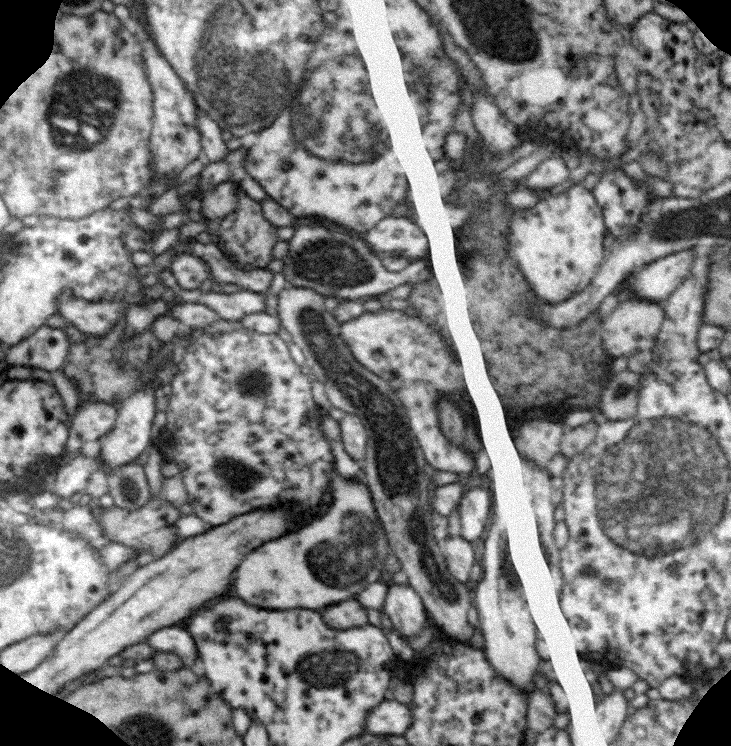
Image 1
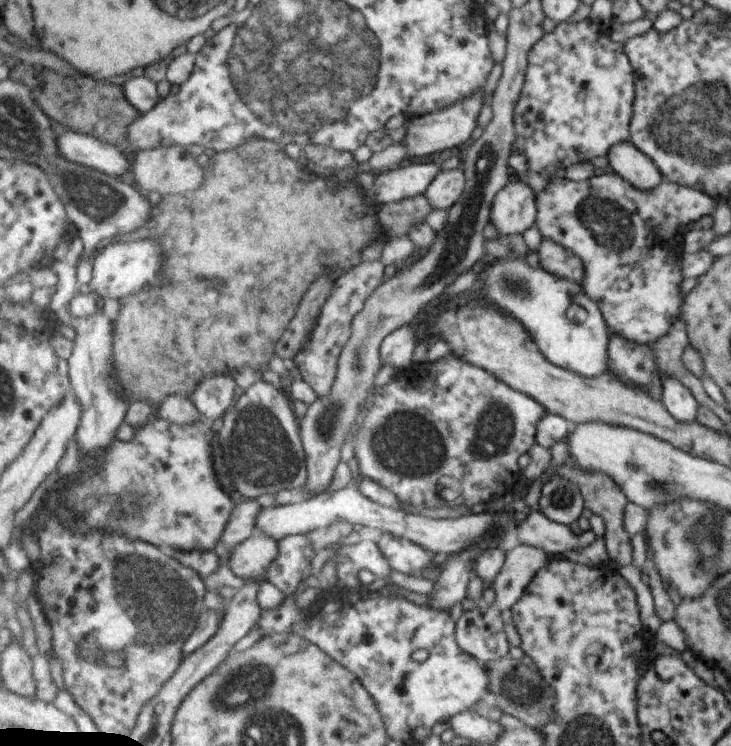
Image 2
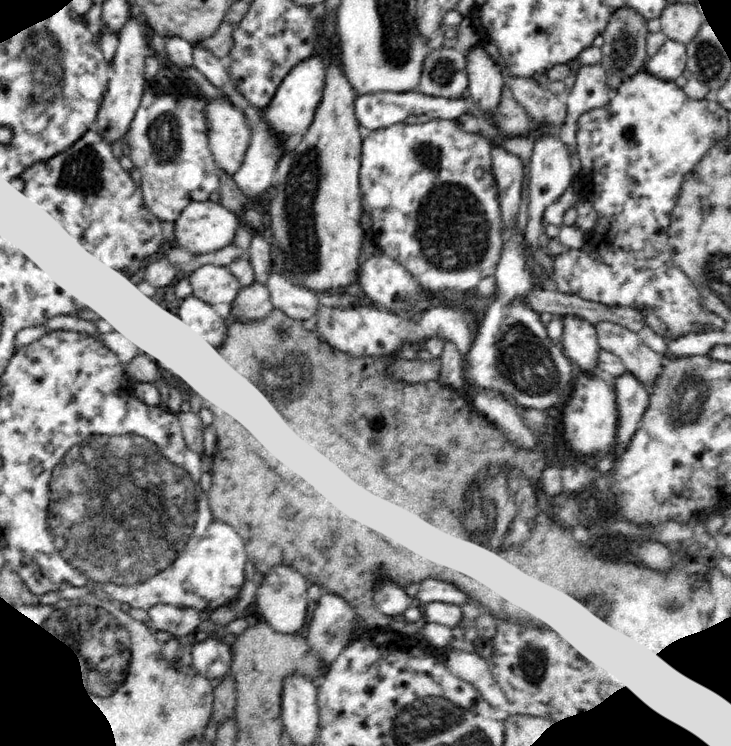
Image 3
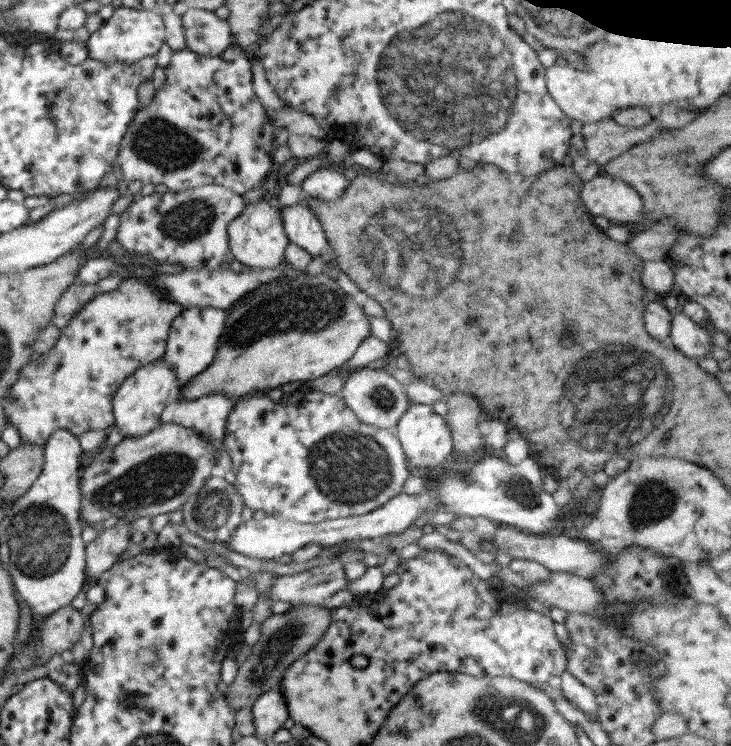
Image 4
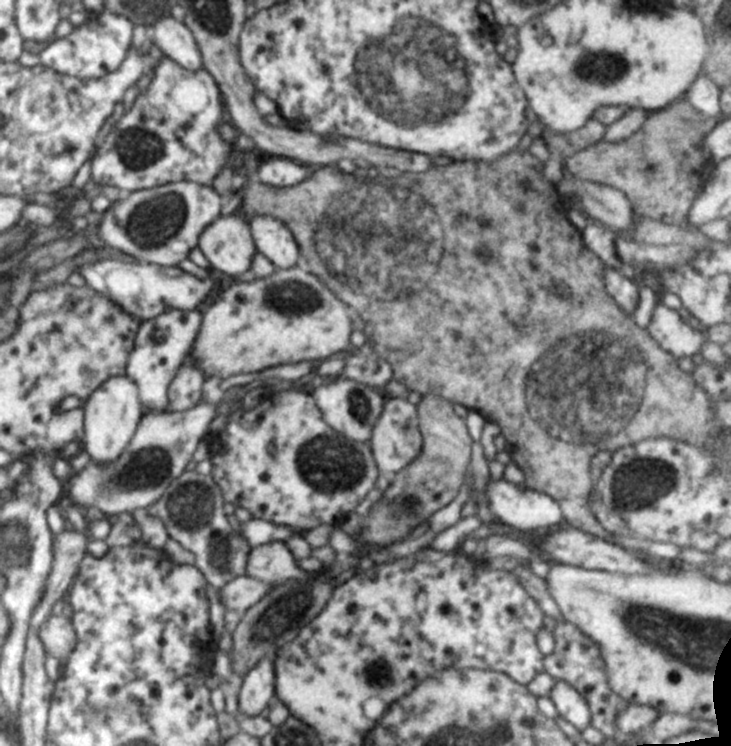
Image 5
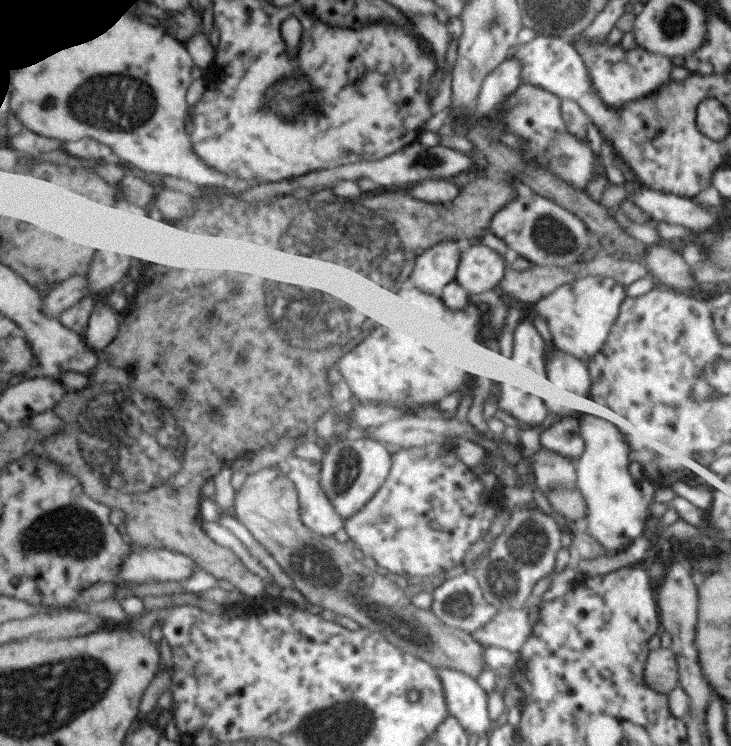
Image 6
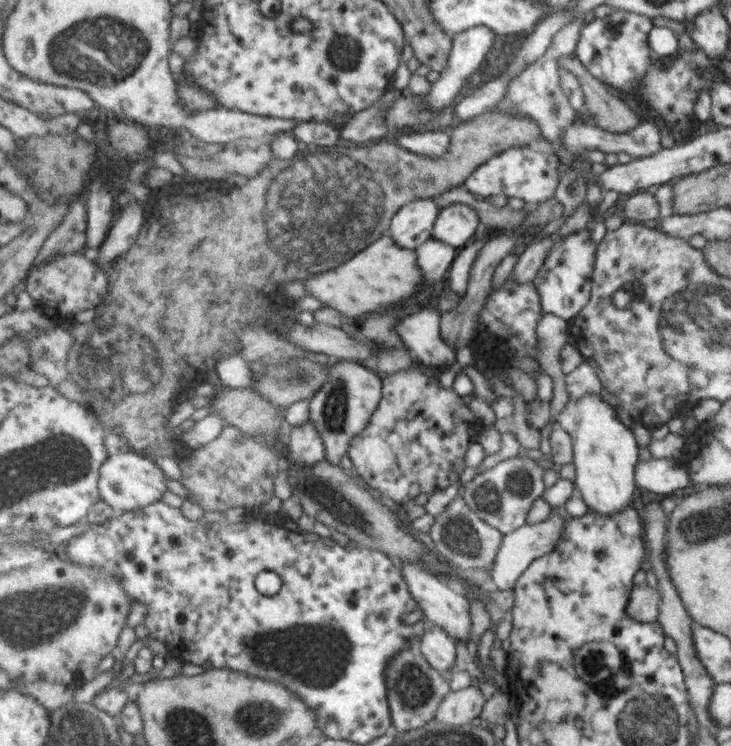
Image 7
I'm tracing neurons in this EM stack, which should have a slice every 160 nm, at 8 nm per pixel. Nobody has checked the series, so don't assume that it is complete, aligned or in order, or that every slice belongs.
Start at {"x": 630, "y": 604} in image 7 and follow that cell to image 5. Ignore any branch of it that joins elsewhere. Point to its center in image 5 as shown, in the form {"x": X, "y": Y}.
{"x": 57, "y": 638}

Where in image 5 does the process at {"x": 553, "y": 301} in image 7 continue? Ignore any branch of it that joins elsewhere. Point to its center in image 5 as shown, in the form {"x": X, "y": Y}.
{"x": 142, "y": 291}

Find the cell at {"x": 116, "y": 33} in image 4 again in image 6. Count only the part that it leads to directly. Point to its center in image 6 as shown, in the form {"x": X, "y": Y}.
{"x": 620, "y": 77}

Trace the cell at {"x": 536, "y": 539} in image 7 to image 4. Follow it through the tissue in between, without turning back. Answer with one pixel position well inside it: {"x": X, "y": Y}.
{"x": 316, "y": 586}

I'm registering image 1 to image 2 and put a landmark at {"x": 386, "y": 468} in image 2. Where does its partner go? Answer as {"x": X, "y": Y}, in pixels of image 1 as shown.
{"x": 242, "y": 351}

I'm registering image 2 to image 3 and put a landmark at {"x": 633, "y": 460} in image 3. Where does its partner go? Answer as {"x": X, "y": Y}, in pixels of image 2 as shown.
{"x": 117, "y": 515}

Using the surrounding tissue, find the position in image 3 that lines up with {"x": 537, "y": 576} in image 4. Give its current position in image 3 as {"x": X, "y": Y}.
{"x": 630, "y": 370}

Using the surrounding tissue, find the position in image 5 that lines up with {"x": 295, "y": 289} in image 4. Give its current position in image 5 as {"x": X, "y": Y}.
{"x": 263, "y": 285}

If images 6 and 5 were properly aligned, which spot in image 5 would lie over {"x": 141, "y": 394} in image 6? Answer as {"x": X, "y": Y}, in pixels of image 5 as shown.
{"x": 571, "y": 338}

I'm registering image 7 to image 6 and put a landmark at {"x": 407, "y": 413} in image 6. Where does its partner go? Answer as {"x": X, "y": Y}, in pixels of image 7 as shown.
{"x": 402, "y": 332}

